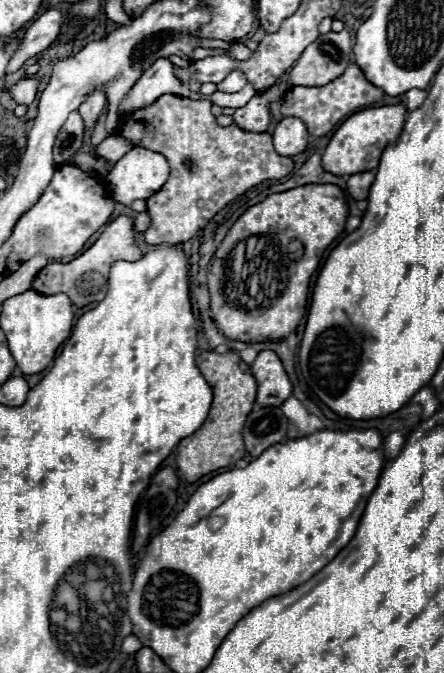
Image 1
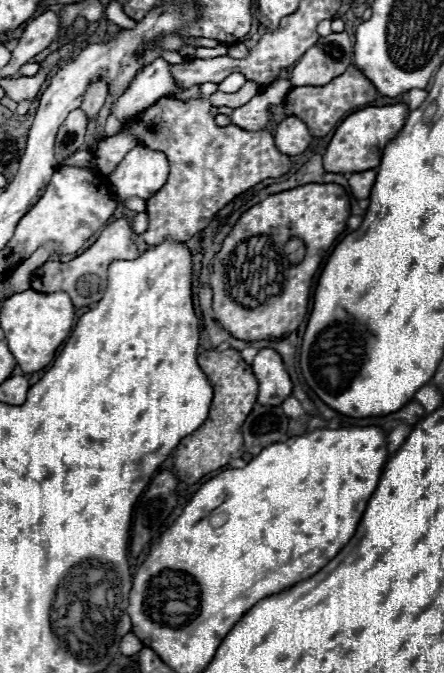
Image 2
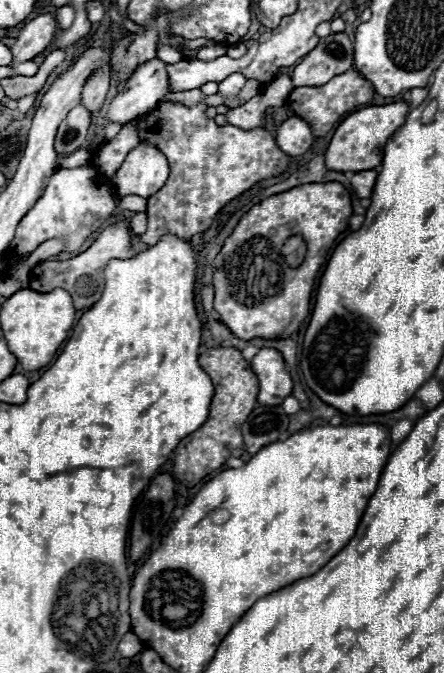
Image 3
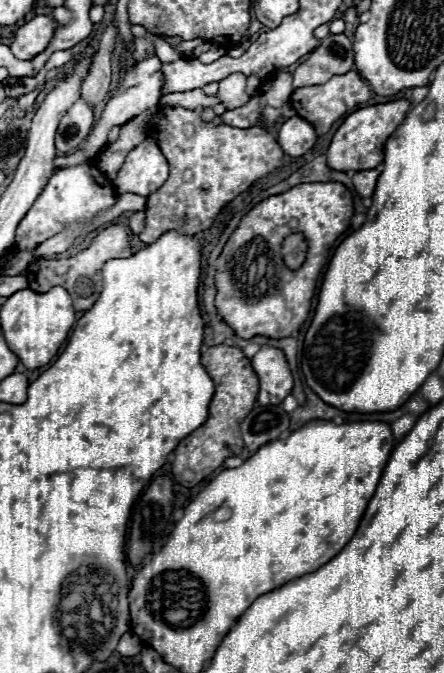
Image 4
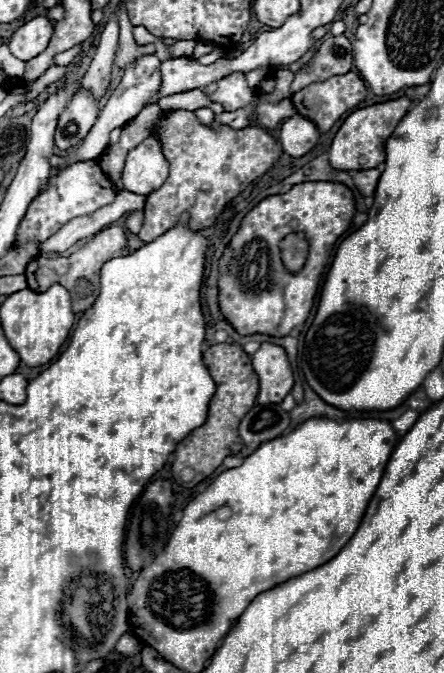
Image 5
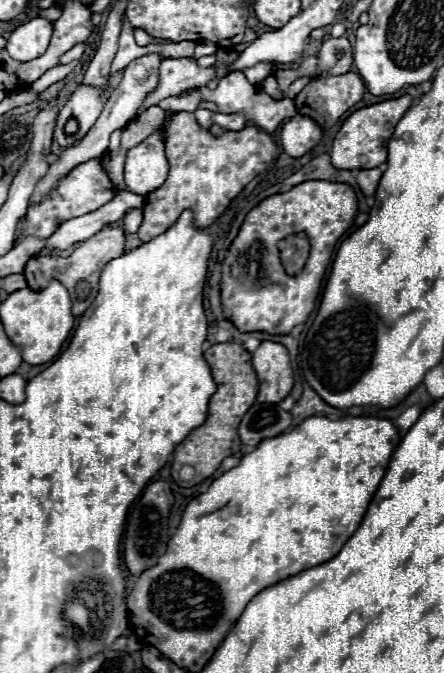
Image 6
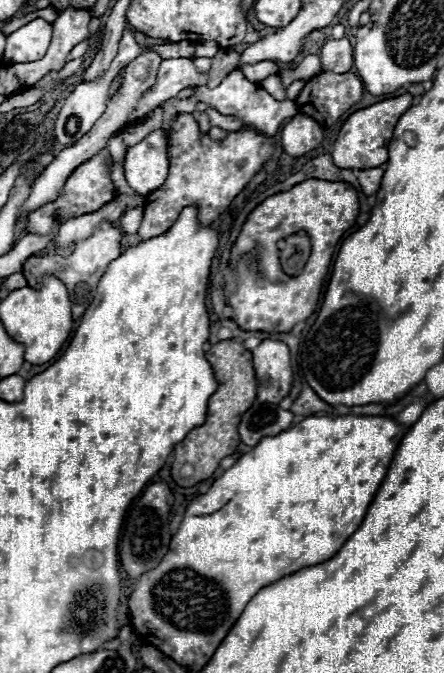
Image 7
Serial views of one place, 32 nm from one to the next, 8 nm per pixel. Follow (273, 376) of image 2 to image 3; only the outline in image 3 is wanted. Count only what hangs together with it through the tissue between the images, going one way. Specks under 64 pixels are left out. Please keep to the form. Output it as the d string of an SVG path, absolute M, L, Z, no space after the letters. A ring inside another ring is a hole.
M260 348L260 352L252 358L252 370L260 380L258 404L278 406L292 394L292 376L276 348Z

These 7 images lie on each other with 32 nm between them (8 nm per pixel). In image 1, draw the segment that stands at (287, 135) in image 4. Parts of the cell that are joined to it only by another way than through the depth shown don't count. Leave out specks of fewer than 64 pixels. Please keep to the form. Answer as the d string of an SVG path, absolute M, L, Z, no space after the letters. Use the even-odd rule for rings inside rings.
M284 118L278 122L274 130L274 148L282 156L294 156L306 150L308 146L308 130L300 118Z

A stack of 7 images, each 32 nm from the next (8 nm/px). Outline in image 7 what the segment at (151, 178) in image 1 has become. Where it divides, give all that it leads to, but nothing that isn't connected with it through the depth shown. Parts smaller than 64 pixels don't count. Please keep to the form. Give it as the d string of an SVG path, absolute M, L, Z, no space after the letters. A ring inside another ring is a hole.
M162 128L152 130L144 140L130 146L126 152L124 172L128 184L140 192L150 194L158 190L168 176L168 134Z

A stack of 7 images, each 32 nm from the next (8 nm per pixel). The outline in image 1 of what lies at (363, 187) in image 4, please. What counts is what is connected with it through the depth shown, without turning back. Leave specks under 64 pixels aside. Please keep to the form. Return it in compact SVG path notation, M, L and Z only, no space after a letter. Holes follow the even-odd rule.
M374 170L370 172L360 172L360 174L352 174L350 180L348 180L348 192L354 200L366 200L368 198L368 192L370 192L370 186L374 182Z

